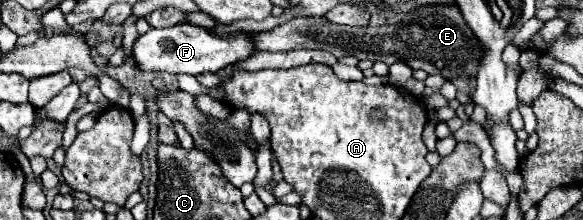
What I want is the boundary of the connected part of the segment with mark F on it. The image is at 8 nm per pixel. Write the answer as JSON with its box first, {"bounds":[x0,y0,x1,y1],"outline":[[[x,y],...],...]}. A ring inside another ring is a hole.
{"bounds":[132,24,254,74],"outline":[[[178,24],[162,30],[148,30],[138,36],[132,46],[132,58],[138,70],[144,72],[170,72],[170,74],[202,74],[202,72],[218,72],[242,58],[248,58],[254,52],[252,34],[232,34],[232,36],[216,36],[208,28],[200,28],[194,24]]]}

